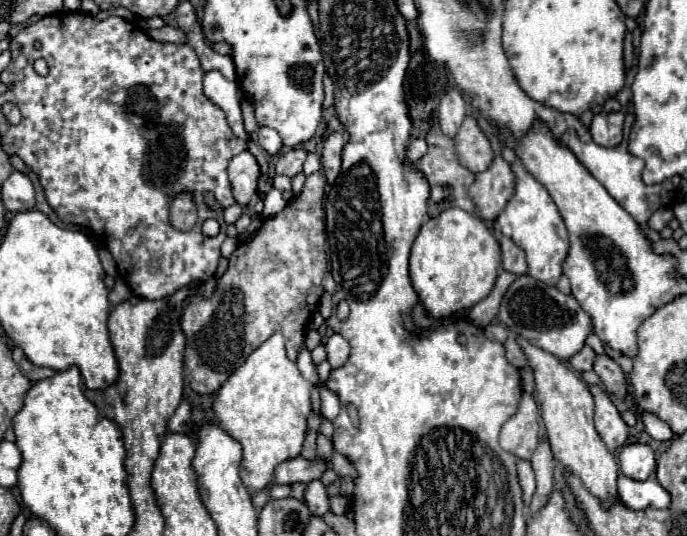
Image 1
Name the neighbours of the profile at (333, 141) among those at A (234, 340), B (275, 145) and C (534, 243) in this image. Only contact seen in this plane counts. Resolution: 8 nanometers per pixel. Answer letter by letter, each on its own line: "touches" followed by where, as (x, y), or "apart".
A: touches (325, 176)
B: apart
C: apart

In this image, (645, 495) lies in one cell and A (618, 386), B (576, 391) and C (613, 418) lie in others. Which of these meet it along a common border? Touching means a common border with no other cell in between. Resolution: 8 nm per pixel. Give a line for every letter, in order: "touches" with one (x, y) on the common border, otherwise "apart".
A: apart
B: touches (617, 486)
C: apart

